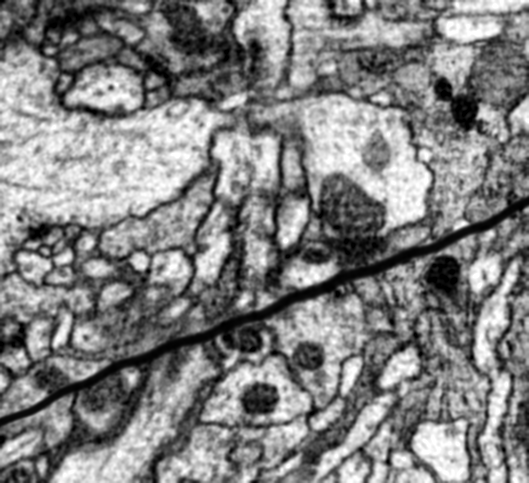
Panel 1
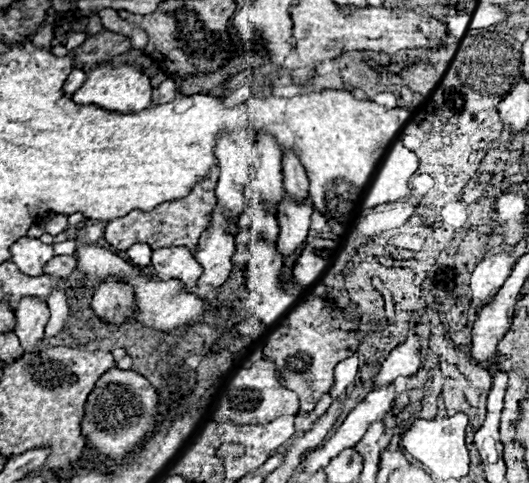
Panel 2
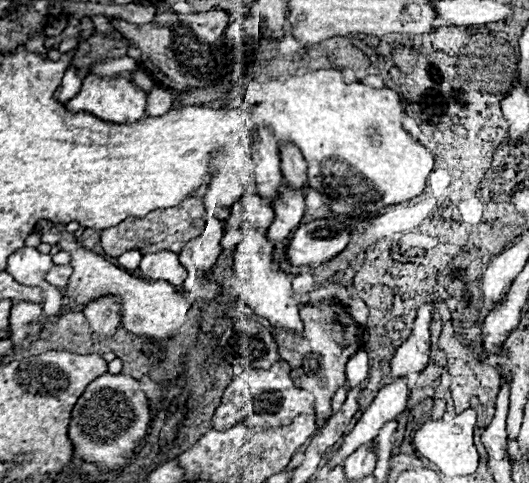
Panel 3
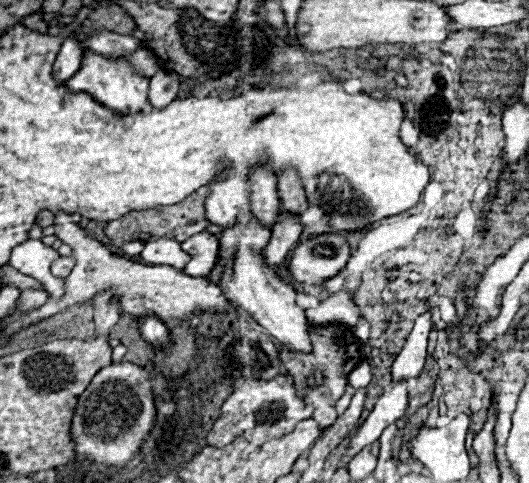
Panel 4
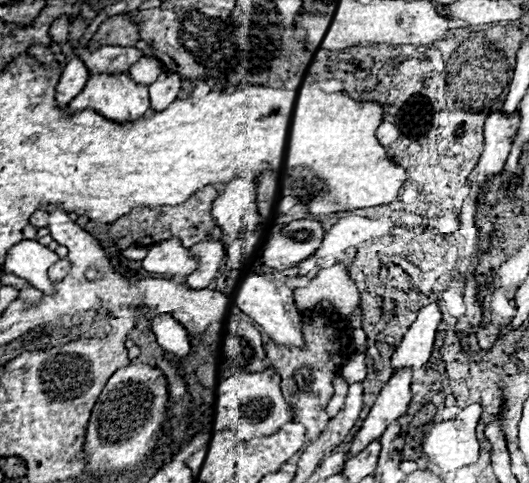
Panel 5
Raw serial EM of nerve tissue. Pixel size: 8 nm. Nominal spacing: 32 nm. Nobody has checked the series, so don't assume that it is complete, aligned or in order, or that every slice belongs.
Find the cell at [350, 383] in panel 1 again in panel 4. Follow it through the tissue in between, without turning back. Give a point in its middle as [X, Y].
[360, 378]

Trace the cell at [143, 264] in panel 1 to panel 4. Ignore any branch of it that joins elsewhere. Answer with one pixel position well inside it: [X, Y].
[133, 249]

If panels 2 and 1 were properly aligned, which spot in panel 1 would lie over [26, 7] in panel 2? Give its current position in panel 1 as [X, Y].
[19, 7]

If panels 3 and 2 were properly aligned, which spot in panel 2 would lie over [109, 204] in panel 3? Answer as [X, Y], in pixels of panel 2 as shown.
[114, 195]

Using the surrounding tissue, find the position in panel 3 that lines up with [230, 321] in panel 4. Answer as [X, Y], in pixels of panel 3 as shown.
[230, 315]

